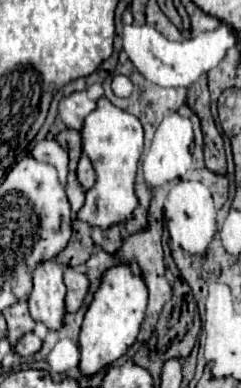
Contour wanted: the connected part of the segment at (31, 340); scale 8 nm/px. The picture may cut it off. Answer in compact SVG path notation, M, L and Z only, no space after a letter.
M27 333L27 335L23 335L23 337L19 339L19 343L17 343L17 353L19 353L21 357L35 355L35 353L41 349L41 345L43 345L43 341L41 341L37 335Z

